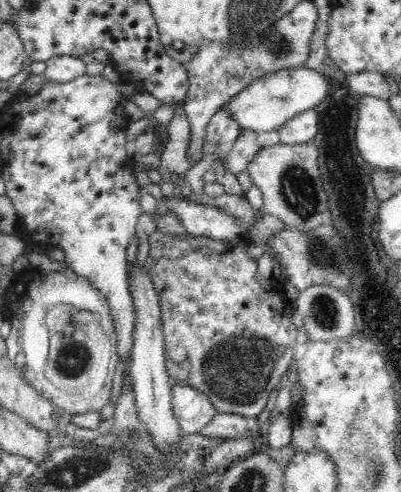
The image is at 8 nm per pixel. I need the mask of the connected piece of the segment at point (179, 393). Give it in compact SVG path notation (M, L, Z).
M187 383L172 387L172 408L184 435L201 432L218 413L205 393Z

